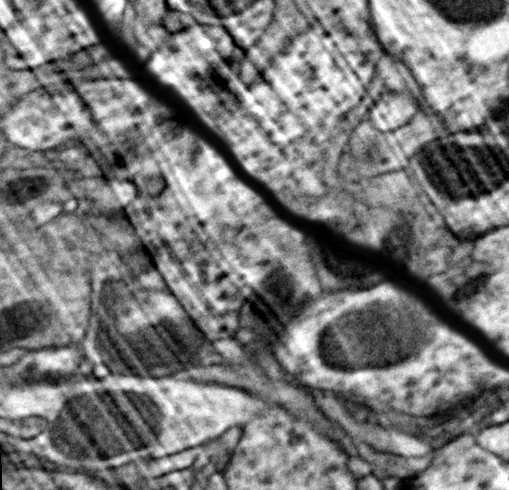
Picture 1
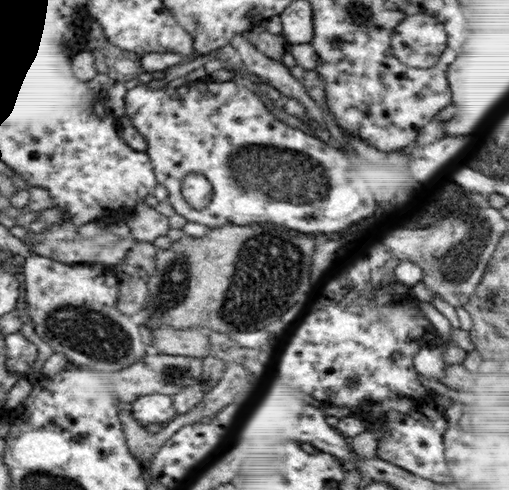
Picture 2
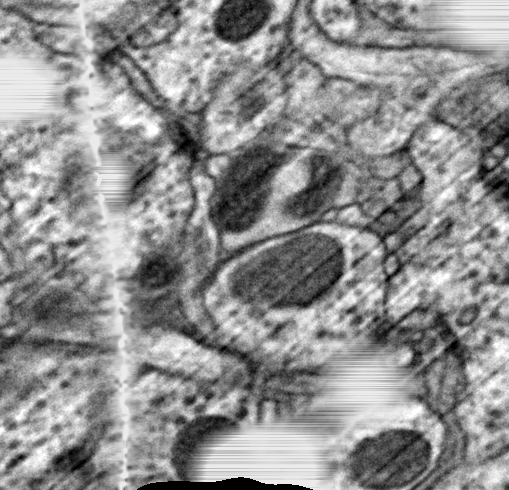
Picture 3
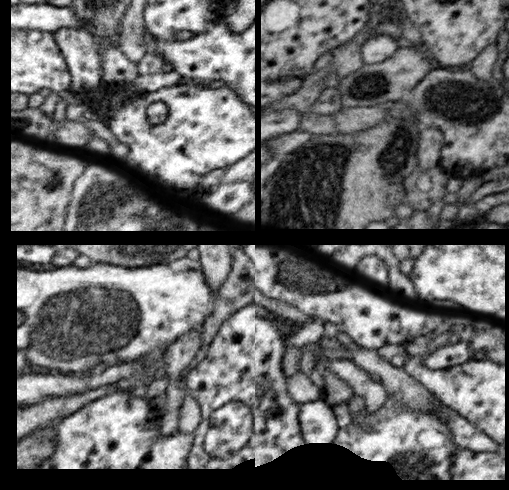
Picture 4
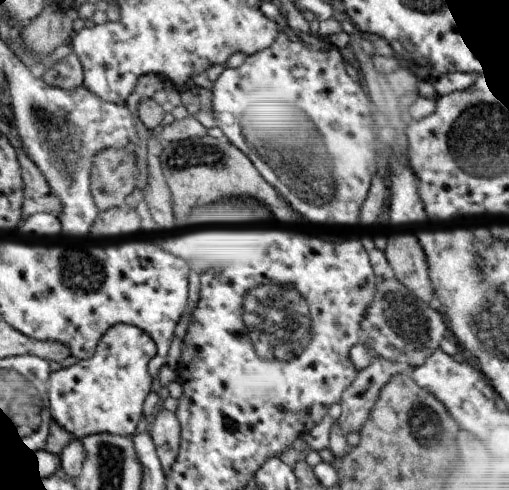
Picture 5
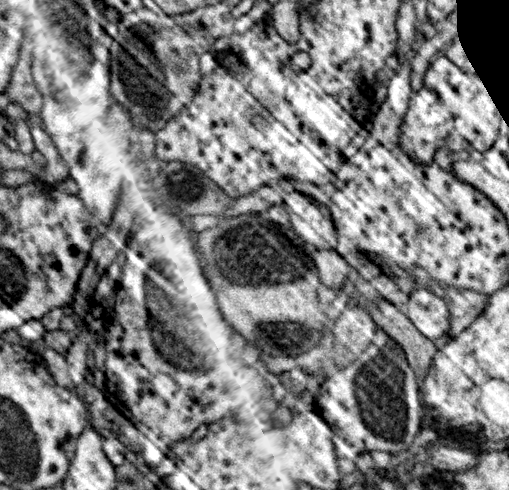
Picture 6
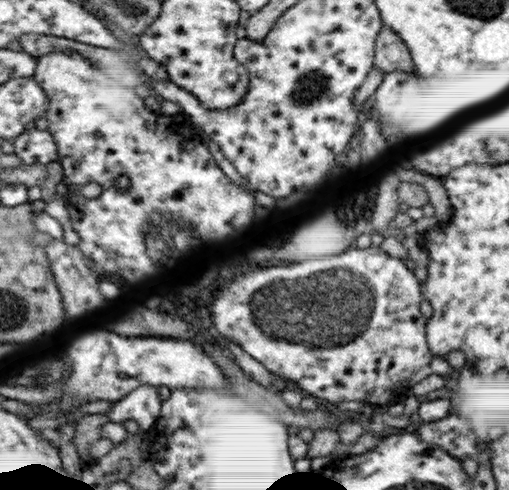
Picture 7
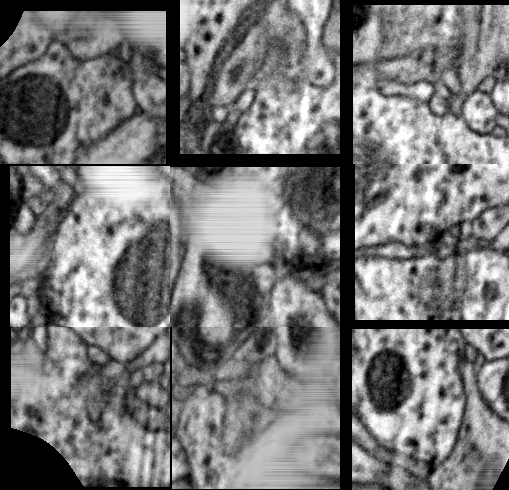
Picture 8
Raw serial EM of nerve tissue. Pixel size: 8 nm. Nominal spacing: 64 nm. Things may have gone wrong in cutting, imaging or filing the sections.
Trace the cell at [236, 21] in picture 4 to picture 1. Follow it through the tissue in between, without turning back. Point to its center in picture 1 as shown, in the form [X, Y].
[288, 22]

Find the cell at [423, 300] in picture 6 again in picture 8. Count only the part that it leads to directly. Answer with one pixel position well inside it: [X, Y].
[323, 456]

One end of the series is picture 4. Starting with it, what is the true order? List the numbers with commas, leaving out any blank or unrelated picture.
4, 2, 1, 6, 7, 5, 3, 8

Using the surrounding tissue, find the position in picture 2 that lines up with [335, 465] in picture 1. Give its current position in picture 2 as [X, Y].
[325, 63]

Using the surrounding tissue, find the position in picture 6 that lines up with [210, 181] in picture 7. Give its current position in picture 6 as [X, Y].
[325, 139]

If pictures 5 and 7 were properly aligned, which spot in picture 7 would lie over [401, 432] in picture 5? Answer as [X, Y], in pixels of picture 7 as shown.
[11, 283]

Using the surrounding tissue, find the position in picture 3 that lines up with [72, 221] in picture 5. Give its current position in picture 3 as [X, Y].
[329, 51]

